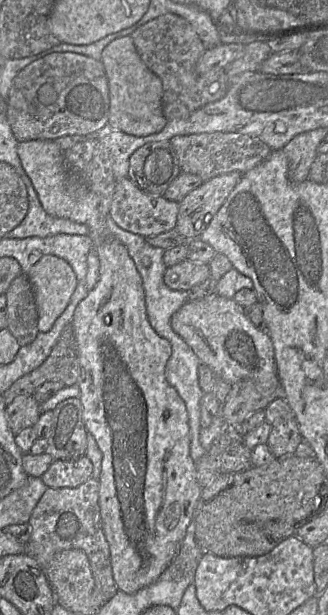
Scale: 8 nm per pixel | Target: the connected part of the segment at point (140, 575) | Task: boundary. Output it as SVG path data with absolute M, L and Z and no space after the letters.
M54 140L19 142L17 153L44 211L49 215L86 225L89 229L88 235L93 240L94 249L98 255L99 279L96 285L88 292L87 296L77 305L71 321L71 327L75 335L80 366L80 376L77 384L80 388L79 399L83 406L83 422L87 432L94 437L102 453L101 472L98 479L100 483L99 506L101 525L110 550L113 578L118 590L132 594L154 583L171 564L178 552L181 541L185 537L186 530L193 520L193 514L202 490L197 481L195 462L190 455L190 428L187 408L178 392L169 384L165 377L165 367L171 356L172 347L169 341L155 332L148 320L142 278L125 245L117 238L109 235L107 216L100 210L100 196L91 191L81 178L67 167L65 153Z

